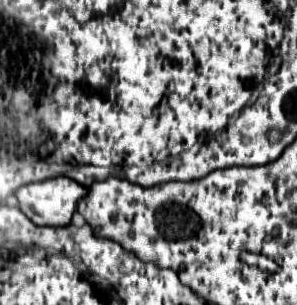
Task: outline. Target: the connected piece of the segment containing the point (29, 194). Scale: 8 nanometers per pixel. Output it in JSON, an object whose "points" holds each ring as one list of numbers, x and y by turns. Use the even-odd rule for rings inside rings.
{"points":[[58,176,54,180,26,184,16,192,20,210,36,224,68,226,82,196,88,194,78,182]]}

